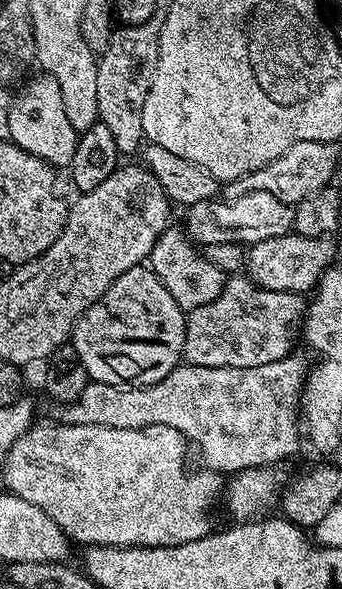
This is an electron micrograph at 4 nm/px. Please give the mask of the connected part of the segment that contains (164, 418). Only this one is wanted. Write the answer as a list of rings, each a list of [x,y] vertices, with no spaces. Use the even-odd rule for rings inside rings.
[[[289,355],[278,359],[274,363],[262,363],[262,367],[198,367],[181,363],[177,365],[166,379],[162,379],[153,385],[111,385],[101,381],[89,380],[86,391],[78,395],[76,401],[67,402],[60,413],[59,420],[66,425],[93,425],[94,427],[118,427],[119,429],[141,429],[142,427],[154,427],[155,425],[165,425],[174,427],[179,433],[187,437],[193,446],[200,448],[200,457],[205,466],[213,469],[215,473],[221,475],[231,475],[241,473],[243,469],[253,469],[263,465],[279,466],[279,461],[284,461],[287,457],[292,457],[300,449],[300,437],[302,441],[302,394],[304,392],[304,382],[308,380],[309,362],[304,362],[297,355]]]

